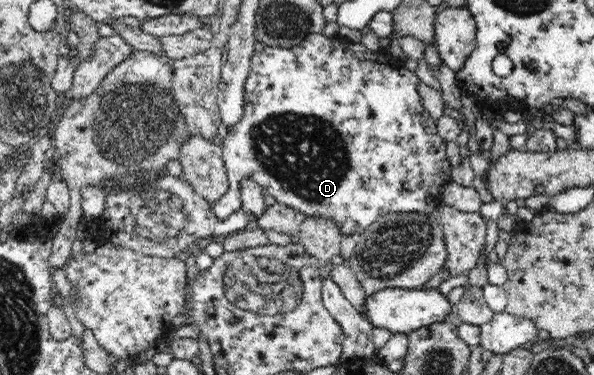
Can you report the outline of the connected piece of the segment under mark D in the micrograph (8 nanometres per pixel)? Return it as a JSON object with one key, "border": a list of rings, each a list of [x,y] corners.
{"border":[[[320,33],[309,34],[299,45],[292,48],[265,46],[263,51],[255,52],[251,58],[251,67],[247,76],[244,89],[244,112],[235,129],[228,133],[223,141],[223,160],[229,177],[229,189],[227,195],[223,195],[212,211],[215,219],[225,221],[235,211],[242,209],[239,184],[244,178],[253,178],[265,191],[275,198],[279,204],[291,207],[308,217],[319,217],[333,220],[339,228],[342,236],[357,237],[366,227],[369,227],[379,217],[387,213],[423,213],[430,217],[437,216],[438,209],[442,205],[442,187],[453,182],[452,165],[447,158],[446,142],[439,136],[437,119],[434,119],[429,110],[422,104],[421,96],[417,91],[417,85],[421,80],[413,70],[405,68],[404,63],[390,53],[369,49],[362,40],[354,42],[338,35],[334,38],[326,37]]]}

